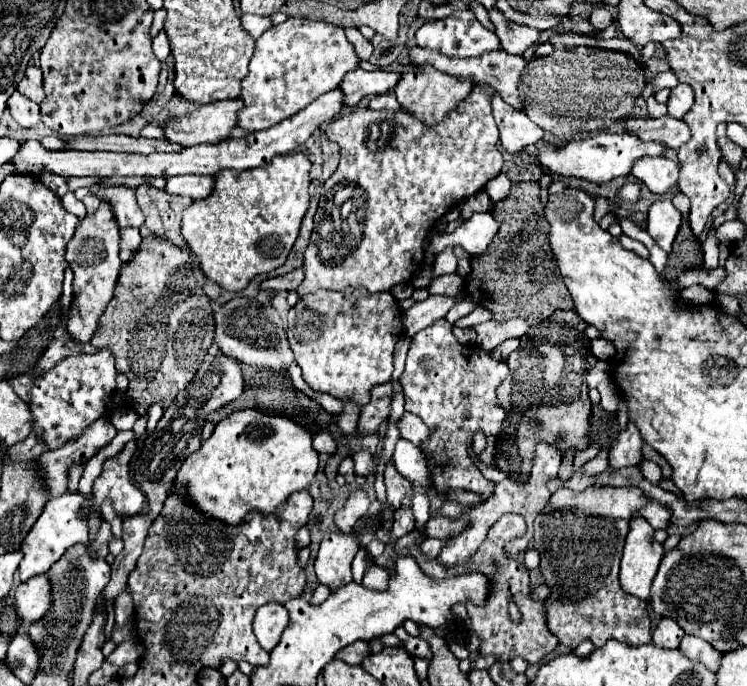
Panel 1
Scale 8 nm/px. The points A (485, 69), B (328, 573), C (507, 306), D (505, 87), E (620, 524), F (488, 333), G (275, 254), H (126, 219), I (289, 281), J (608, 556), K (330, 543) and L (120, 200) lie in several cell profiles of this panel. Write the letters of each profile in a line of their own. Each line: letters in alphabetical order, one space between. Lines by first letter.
A D
B K
C
E J
F
G
H L
I

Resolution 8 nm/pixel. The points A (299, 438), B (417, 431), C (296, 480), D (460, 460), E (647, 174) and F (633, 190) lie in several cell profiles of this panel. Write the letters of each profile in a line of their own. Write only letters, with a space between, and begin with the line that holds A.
A C
B
D
E
F

